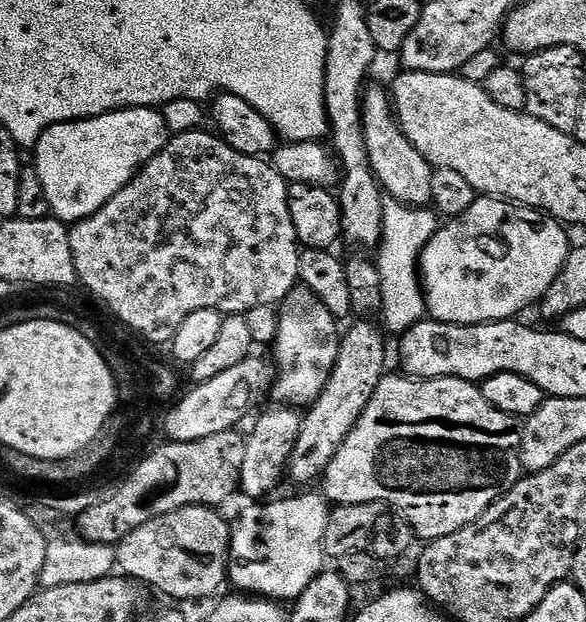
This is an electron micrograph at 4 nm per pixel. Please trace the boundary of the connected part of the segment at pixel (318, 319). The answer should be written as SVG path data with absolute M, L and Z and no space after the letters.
M302 286L295 289L278 305L279 321L275 324L275 360L273 359L273 396L283 406L310 406L325 390L325 382L333 374L333 366L337 362L341 328L338 328L337 318L325 310L325 305L313 290Z

